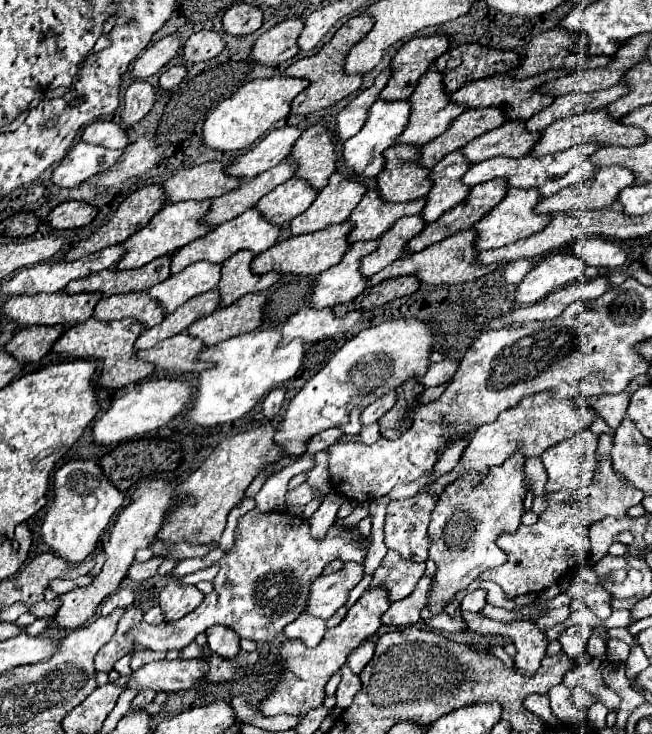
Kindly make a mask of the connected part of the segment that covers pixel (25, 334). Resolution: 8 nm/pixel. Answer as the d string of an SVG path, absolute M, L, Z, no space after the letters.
M29 326L23 328L13 340L5 346L5 350L17 358L19 362L35 362L47 356L57 342L57 338L67 330L67 326Z

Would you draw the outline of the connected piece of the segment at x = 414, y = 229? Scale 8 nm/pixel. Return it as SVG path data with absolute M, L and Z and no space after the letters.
M407 216L397 220L379 240L379 248L361 260L361 272L369 278L385 266L407 256L407 242L427 226L421 216Z

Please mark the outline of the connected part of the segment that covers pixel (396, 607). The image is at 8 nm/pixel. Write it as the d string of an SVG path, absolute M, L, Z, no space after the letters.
M423 576L417 584L417 588L403 600L393 602L389 606L389 610L383 614L383 624L385 626L393 626L393 628L401 628L401 626L411 626L419 622L419 614L421 610L427 606L427 594L431 588L431 578Z

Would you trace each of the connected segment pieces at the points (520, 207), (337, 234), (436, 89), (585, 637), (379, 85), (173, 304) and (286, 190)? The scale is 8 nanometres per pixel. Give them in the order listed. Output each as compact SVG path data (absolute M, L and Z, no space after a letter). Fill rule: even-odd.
M509 188L505 200L501 200L501 204L497 204L493 208L493 212L489 212L483 220L479 220L475 224L477 230L477 250L493 250L493 248L501 248L505 244L517 242L521 238L527 238L535 232L541 232L541 228L545 224L549 224L549 220L553 220L553 214L535 214L533 208L537 206L537 202L541 200L541 194L535 188L529 190L519 190L519 188Z
M343 222L343 224L333 224L331 228L319 230L319 232L311 232L311 234L301 234L301 236L291 236L289 240L283 240L279 244L275 244L273 248L269 248L267 252L255 256L253 260L253 272L255 274L265 274L265 272L281 272L281 274L321 274L325 270L329 270L331 266L339 264L341 256L349 250L349 242L347 236L353 230L353 224Z
M435 68L427 70L425 76L421 76L415 92L411 94L409 98L413 102L413 112L411 112L411 118L409 118L409 124L405 128L405 132L397 138L397 144L415 144L415 146L423 146L427 144L429 140L437 138L439 134L443 134L451 122L461 114L465 112L467 108L463 104L455 104L449 100L445 88L441 88L441 74L435 72Z
M569 626L561 636L559 642L563 646L563 652L569 658L577 658L579 654L583 654L587 650L587 642L591 636L593 628L591 626ZM567 640L567 642L565 642Z
M391 68L383 70L383 72L377 76L377 80L375 80L375 84L373 84L371 88L363 90L353 102L349 102L349 104L337 114L337 136L339 136L341 140L347 140L347 138L355 136L355 134L363 128L363 124L365 124L365 120L367 120L367 114L369 114L369 108L371 108L371 106L375 104L375 100L379 98L381 90L383 90L385 84L389 82L389 76L391 76Z
M197 262L187 266L183 272L173 274L165 282L155 284L147 292L161 302L165 312L175 312L175 308L185 304L185 300L217 288L219 280L221 280L221 264Z
M291 178L277 186L273 192L269 192L267 196L263 196L255 208L261 210L261 214L271 224L283 226L285 222L305 212L317 198L317 192L319 190L315 190L309 182L301 178Z

